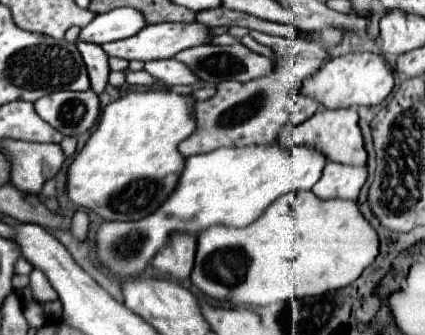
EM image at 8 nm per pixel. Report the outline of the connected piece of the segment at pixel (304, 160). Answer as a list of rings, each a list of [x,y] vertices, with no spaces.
[[[263,144],[263,146],[243,146],[243,148],[217,148],[207,154],[197,154],[187,158],[185,170],[179,178],[179,186],[175,192],[165,200],[165,204],[153,212],[151,216],[137,220],[137,222],[105,222],[97,232],[97,256],[99,260],[117,276],[129,278],[139,276],[145,272],[149,260],[169,242],[171,234],[175,232],[203,232],[211,224],[225,224],[225,226],[247,226],[255,222],[269,204],[273,204],[279,196],[293,192],[293,190],[311,190],[327,164],[323,152],[313,146],[291,146],[285,148],[281,144]]]

